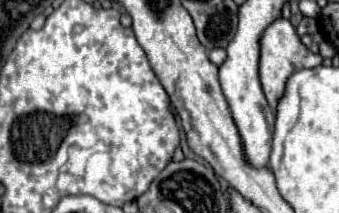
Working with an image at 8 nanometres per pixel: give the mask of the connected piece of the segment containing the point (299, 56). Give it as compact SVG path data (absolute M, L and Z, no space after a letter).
M277 17L277 21L273 21L271 25L267 25L267 29L261 35L261 59L259 59L259 77L261 77L261 85L265 91L265 97L269 101L269 105L275 109L279 97L285 91L285 81L291 73L305 69L305 67L317 67L321 65L321 55L319 53L311 53L299 39L295 27L291 25L289 19L285 17Z

